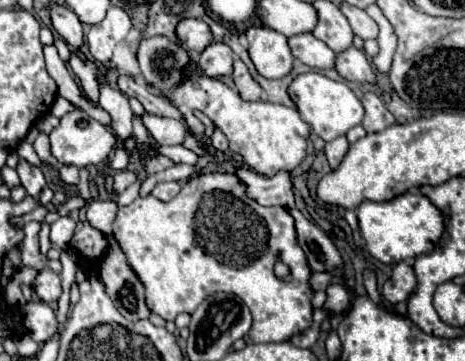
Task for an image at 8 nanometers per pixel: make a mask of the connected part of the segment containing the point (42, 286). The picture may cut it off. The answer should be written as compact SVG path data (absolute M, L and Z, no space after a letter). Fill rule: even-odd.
M43 268L35 282L33 282L33 292L43 300L43 302L57 302L61 296L61 278L55 274L51 268Z

